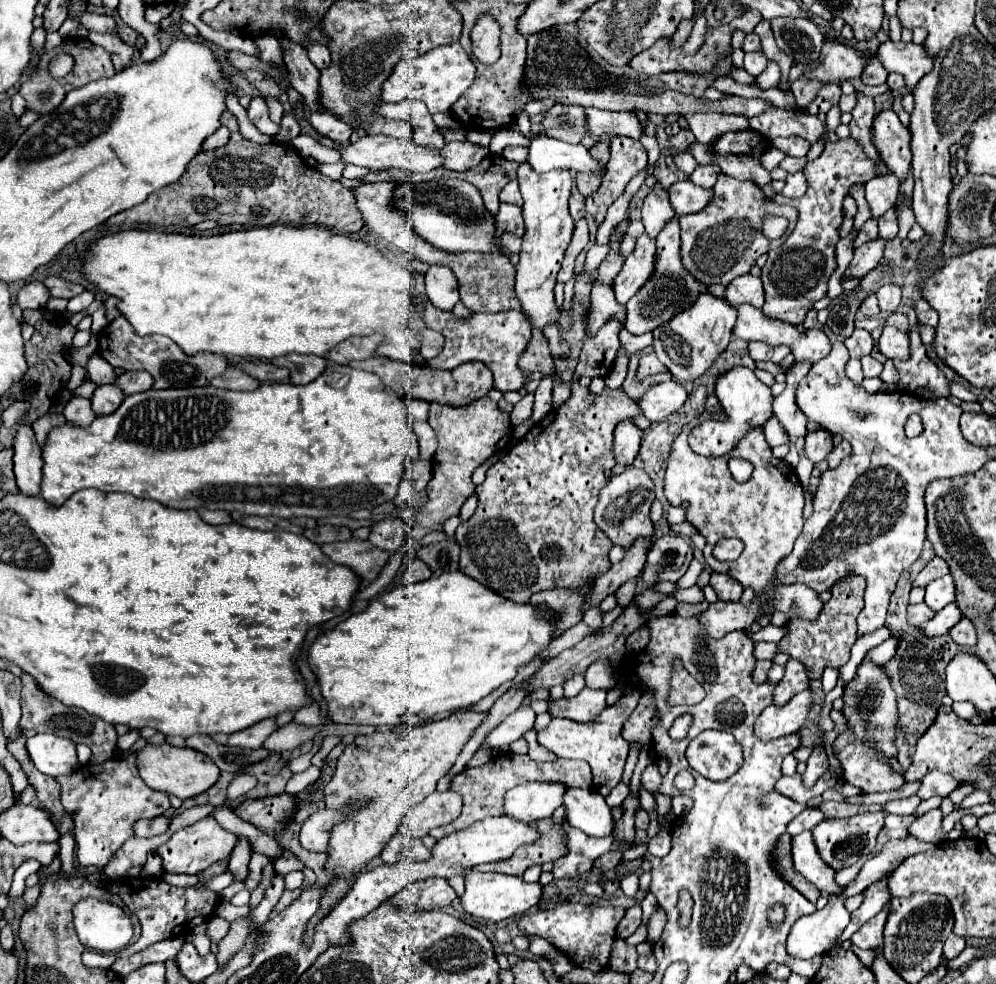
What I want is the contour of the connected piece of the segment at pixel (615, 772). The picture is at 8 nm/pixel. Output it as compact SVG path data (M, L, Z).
M633 687L613 707L603 709L603 713L599 713L599 717L595 717L595 721L591 721L591 723L577 723L577 721L569 721L569 719L551 719L551 723L537 733L537 741L547 751L555 753L557 757L587 761L593 771L593 785L595 785L597 793L607 797L609 791L621 781L623 765L625 765L627 753L629 753L629 745L621 737L621 729L623 729L623 723L633 713L639 697L641 697L641 691L637 687Z

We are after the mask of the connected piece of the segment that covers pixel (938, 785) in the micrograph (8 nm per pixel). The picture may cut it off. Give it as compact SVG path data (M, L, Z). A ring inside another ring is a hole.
M927 773L921 781L921 789L919 789L919 799L931 799L935 795L939 797L947 797L959 783L955 781L955 777L951 777L949 773Z

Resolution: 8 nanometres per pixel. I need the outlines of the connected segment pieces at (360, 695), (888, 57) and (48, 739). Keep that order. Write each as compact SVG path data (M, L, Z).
M461 571L455 573L441 573L437 577L431 577L427 581L421 583L413 583L413 585L399 585L393 587L387 593L381 593L377 599L373 599L365 611L361 613L353 613L349 619L341 621L339 625L335 625L333 629L319 633L317 639L311 643L309 653L307 653L307 661L311 671L317 677L321 695L327 703L327 713L329 719L333 723L345 723L345 725L399 725L399 723L407 723L407 725L419 725L421 721L431 719L437 713L453 713L453 711L461 711L467 709L471 705L475 705L477 701L481 701L483 697L487 697L493 689L497 689L501 683L513 679L517 675L517 667L523 663L529 663L539 651L543 651L549 643L551 643L551 633L553 633L553 623L557 621L557 617L551 619L539 619L535 615L537 609L533 609L531 605L519 605L513 603L497 593L493 593L491 589L487 589L485 585L481 585L479 581L467 577Z
M885 41L877 51L877 59L883 61L887 71L901 73L909 89L913 89L919 79L931 71L931 57L927 57L925 45L917 45L913 41Z
M53 733L33 735L27 739L25 747L35 769L45 775L59 777L73 773L79 767L75 745Z

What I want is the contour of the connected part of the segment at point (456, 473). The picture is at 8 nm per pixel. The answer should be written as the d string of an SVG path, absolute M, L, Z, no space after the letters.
M481 397L467 407L429 405L427 423L435 431L437 451L433 457L433 477L427 483L427 503L417 509L413 519L427 529L435 529L445 519L459 515L461 505L475 493L475 485L471 481L473 471L511 441L513 425L509 415L489 397Z

